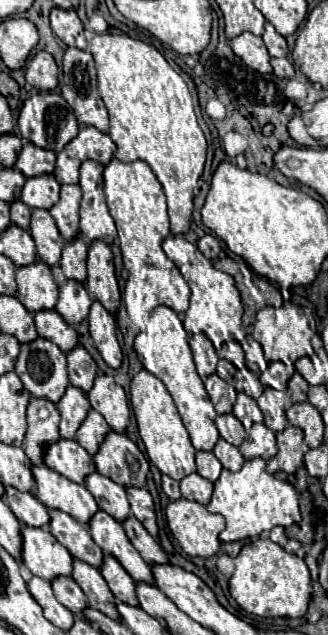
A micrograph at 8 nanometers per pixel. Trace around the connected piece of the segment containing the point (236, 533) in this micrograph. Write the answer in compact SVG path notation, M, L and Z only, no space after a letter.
M249 459L235 473L223 469L219 479L215 481L215 491L207 509L211 513L221 513L227 521L227 527L219 535L221 541L241 541L249 537L259 537L261 533L267 533L277 525L289 527L301 521L299 495L295 487L267 473L263 467L263 459Z

